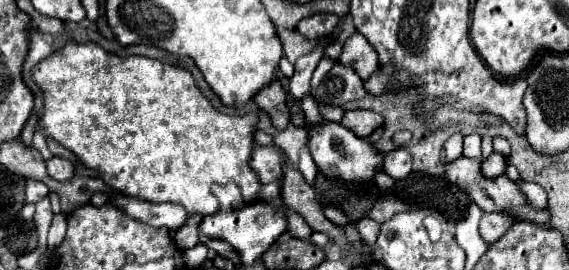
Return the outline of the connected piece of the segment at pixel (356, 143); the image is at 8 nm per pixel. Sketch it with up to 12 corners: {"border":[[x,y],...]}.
{"border":[[334,121],[308,127],[328,177],[372,181],[382,155]]}

